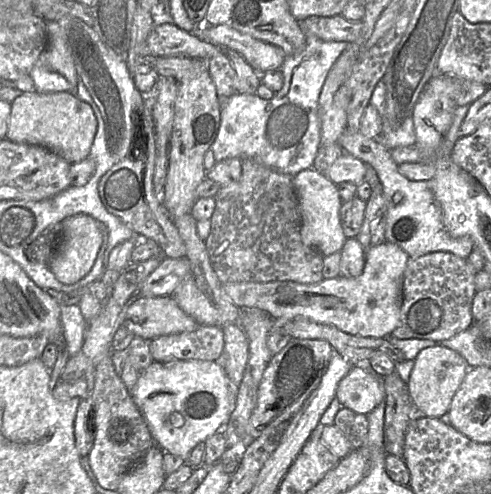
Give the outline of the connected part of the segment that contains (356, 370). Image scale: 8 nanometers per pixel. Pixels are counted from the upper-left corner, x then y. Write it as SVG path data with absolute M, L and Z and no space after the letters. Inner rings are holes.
M354 365L339 381L336 398L341 407L367 416L378 404L385 401L383 378Z

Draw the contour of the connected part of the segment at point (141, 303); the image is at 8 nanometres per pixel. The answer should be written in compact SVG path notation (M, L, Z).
M145 296L127 308L123 326L147 340L195 330L199 324L185 313L172 296Z

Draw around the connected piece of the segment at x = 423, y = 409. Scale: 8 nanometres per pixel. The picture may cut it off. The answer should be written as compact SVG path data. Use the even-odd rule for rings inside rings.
M441 345L421 350L413 361L407 386L414 406L426 417L444 418L470 367L458 352Z

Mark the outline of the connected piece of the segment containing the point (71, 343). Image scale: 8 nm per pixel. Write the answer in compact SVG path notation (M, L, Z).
M60 304L60 320L63 329L63 341L70 357L81 351L87 332L87 322L78 305Z

